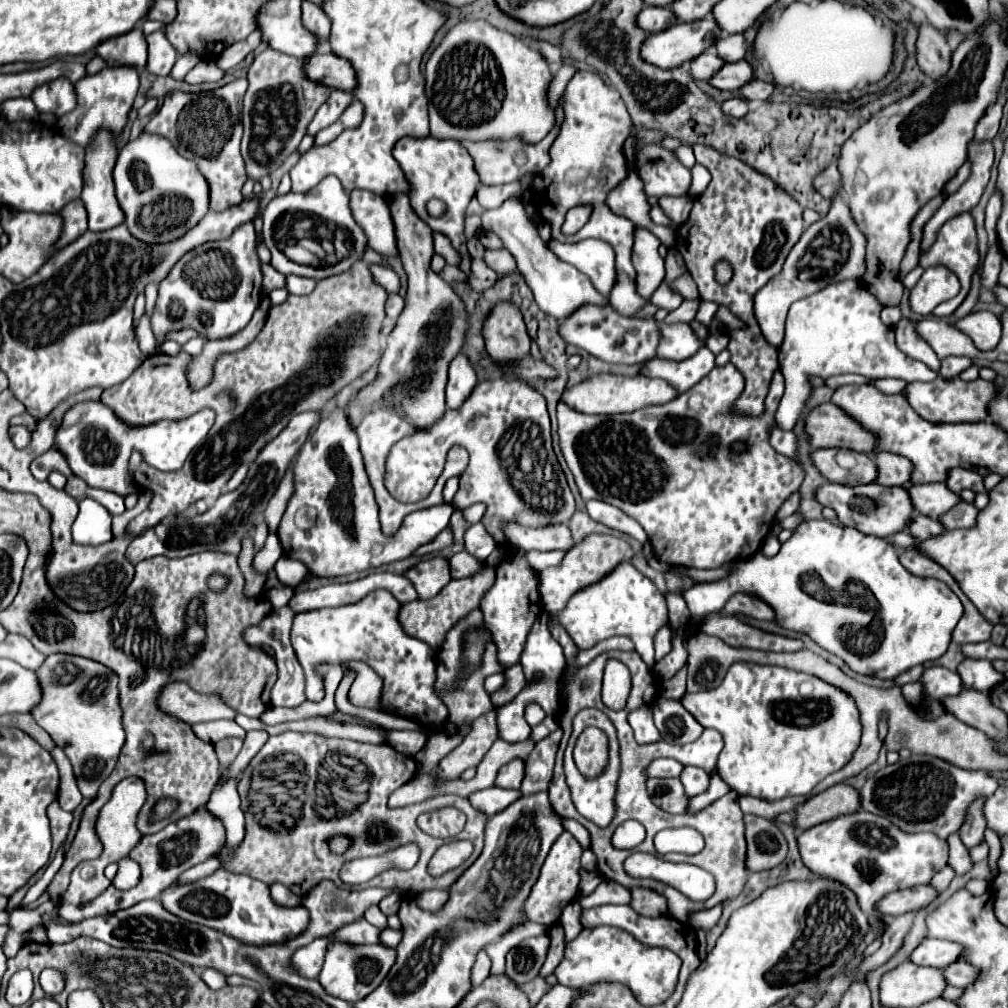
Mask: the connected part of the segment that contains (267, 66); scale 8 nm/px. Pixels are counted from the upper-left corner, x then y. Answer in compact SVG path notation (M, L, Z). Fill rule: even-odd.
M273 49L261 51L249 67L249 87L243 97L241 121L243 141L241 153L247 165L247 175L259 181L263 175L275 171L291 153L297 151L309 121L321 103L331 95L331 87L309 81L303 75L301 59L277 53Z

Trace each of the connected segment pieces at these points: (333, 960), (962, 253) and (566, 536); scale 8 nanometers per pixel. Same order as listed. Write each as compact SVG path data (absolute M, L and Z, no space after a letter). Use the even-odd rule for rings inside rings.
M333 943L327 949L325 965L319 975L319 983L325 987L325 991L333 997L339 997L343 1001L361 1001L371 991L379 987L379 983L389 973L391 965L395 963L395 949L383 947L379 943L375 945L345 945L345 943Z
M963 213L963 215L957 215L953 219L949 219L939 231L937 231L937 239L935 243L927 249L927 251L921 251L919 255L919 265L947 265L957 277L959 277L959 283L961 283L961 291L949 299L949 301L943 301L939 303L933 313L937 317L949 317L959 305L961 301L965 299L967 291L969 291L969 283L971 283L971 275L975 271L975 265L979 261L979 253L977 253L977 233L975 233L975 223L973 223L973 217L969 213Z
M505 525L507 537L519 545L523 551L569 551L575 541L571 537L569 527L563 525L549 525L541 529L529 529L521 525Z

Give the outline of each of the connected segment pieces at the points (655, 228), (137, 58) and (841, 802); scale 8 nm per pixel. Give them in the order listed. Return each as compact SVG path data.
M631 169L629 177L619 187L615 187L609 193L607 205L611 207L613 213L617 213L621 217L627 217L629 221L633 221L635 227L653 231L653 235L657 235L663 245L667 245L667 247L673 245L675 231L669 229L669 227L655 225L651 221L651 217L649 217L651 205L647 203L647 195L643 191L643 181L639 179L639 175L637 175L635 169Z
M137 25L133 33L125 33L125 37L113 37L113 41L105 41L105 45L97 45L97 49L93 51L101 55L101 59L105 59L109 67L147 65L147 41L141 31L141 25Z
M837 783L795 807L795 827L809 829L821 821L853 813L859 809L859 791L851 785Z

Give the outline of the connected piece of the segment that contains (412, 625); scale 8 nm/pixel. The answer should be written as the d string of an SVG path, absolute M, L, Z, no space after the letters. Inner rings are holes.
M483 565L473 577L455 579L449 585L445 585L445 589L441 589L441 593L437 597L433 597L429 601L413 601L413 603L403 605L399 611L399 623L409 637L425 641L431 649L439 651L449 629L457 621L465 619L473 609L479 609L481 597L493 587L493 581L495 581L495 569L489 565Z

